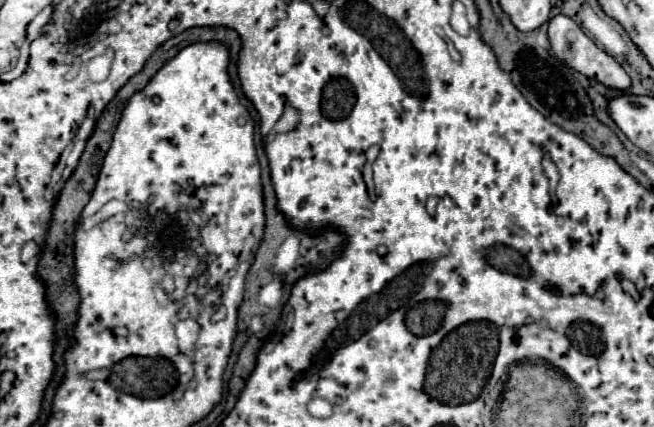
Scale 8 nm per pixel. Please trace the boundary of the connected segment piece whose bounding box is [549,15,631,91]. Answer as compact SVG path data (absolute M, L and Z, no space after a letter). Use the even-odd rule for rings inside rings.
M555 15L551 21L549 21L549 41L551 41L551 49L553 53L569 67L573 67L575 71L579 71L581 75L587 75L591 79L597 79L601 81L603 85L607 87L615 87L615 89L621 89L625 91L629 85L631 85L631 79L629 75L623 71L623 67L611 57L607 55L605 51L601 51L579 27L573 19L565 17L565 15Z

